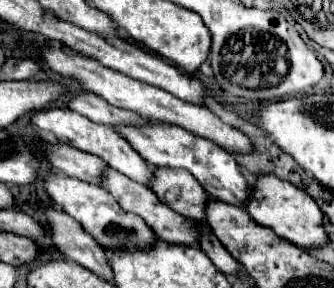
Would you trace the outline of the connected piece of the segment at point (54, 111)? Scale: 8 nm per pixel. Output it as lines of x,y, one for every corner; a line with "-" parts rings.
52,105
48,109
42,109
38,113
34,113
32,117
32,123
38,127
38,129
44,129
44,131
52,131
58,141
62,143
68,143
80,151
86,151
86,153
92,153
92,155
98,155
102,157
112,169
124,173
126,177
134,179
136,183
142,183
142,185
152,185
152,179
154,179
154,167
142,159
142,155
138,151
132,149
132,145
128,145
126,139
122,139
122,135
116,133
114,127
106,127
106,125
98,125
94,121
90,121
88,117
80,115
80,113
74,113
70,107
66,105

